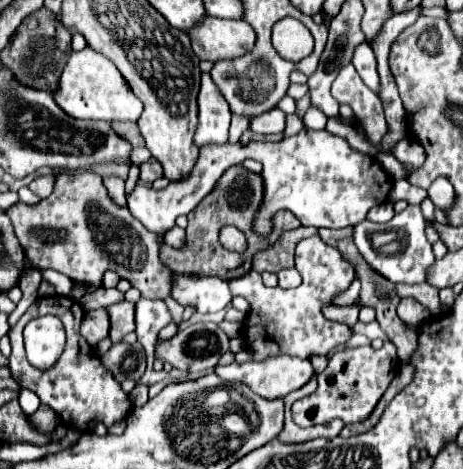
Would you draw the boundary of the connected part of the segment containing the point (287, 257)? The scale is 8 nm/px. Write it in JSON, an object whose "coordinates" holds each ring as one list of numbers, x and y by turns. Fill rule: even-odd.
{"coordinates":[[297,227,293,231,281,233,281,237,275,241,275,245,271,245,265,251,257,251,257,255,253,257,253,269,257,273,263,273,263,271,279,273,281,269,293,267,295,245,303,237,311,237,311,235,317,235,315,227]]}

